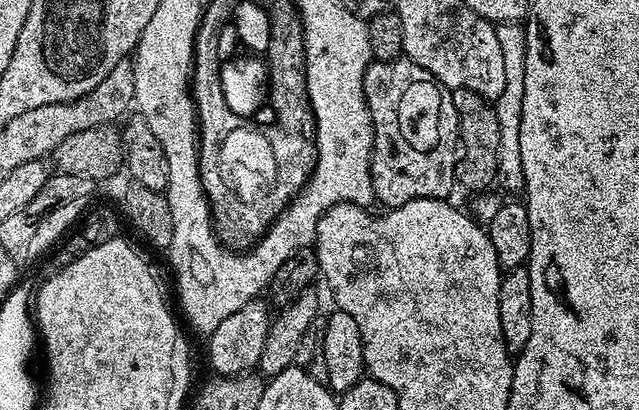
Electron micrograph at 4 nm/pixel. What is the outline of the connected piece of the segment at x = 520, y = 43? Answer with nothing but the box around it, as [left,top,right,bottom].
[494,23,526,193]

